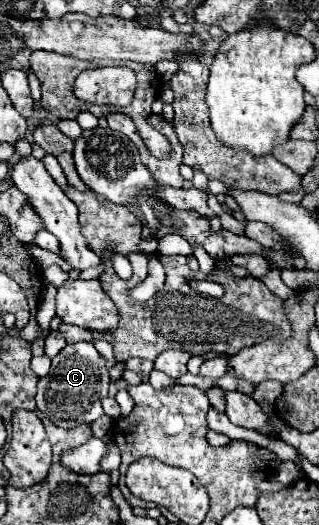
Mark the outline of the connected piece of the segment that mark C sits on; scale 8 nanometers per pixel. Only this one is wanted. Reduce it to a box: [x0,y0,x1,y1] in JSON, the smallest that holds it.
[35,341,111,429]

